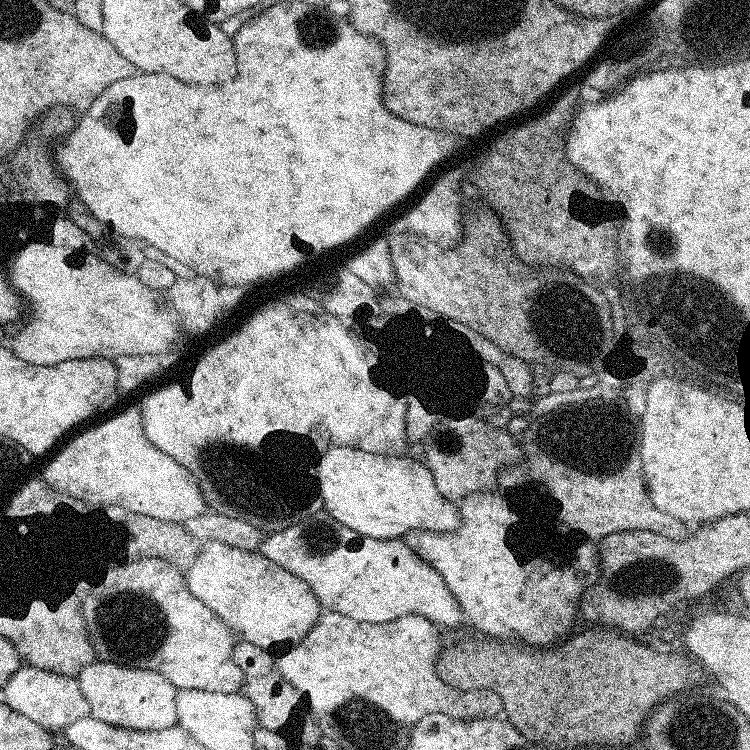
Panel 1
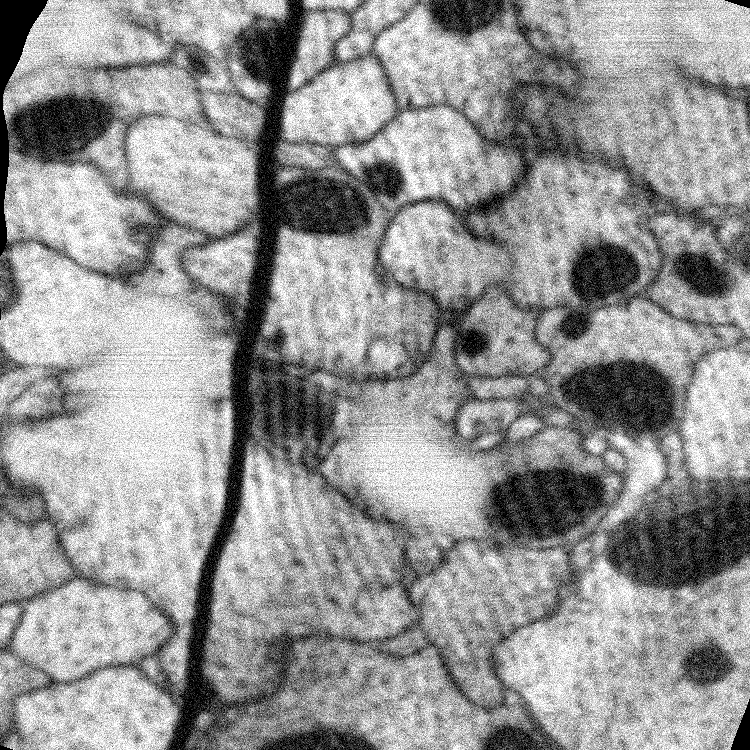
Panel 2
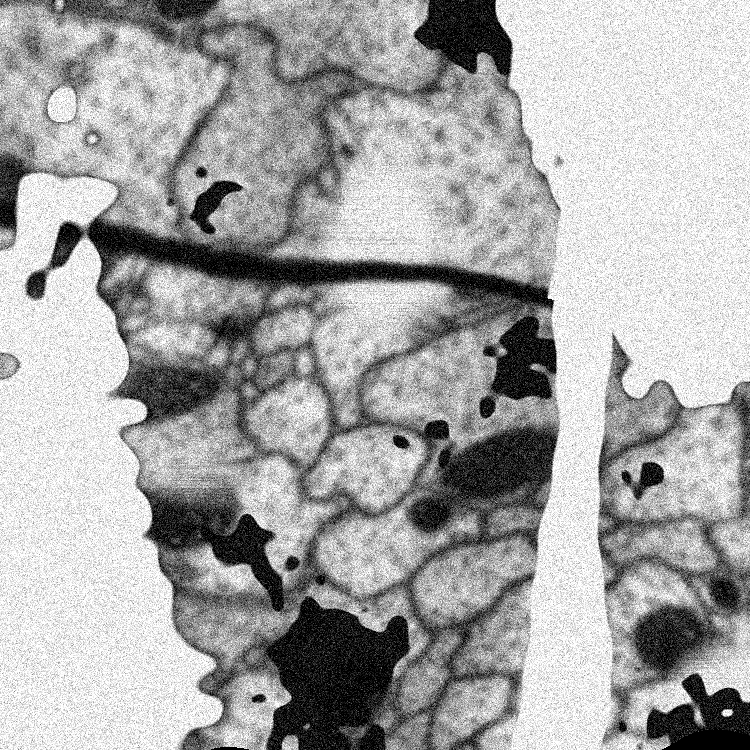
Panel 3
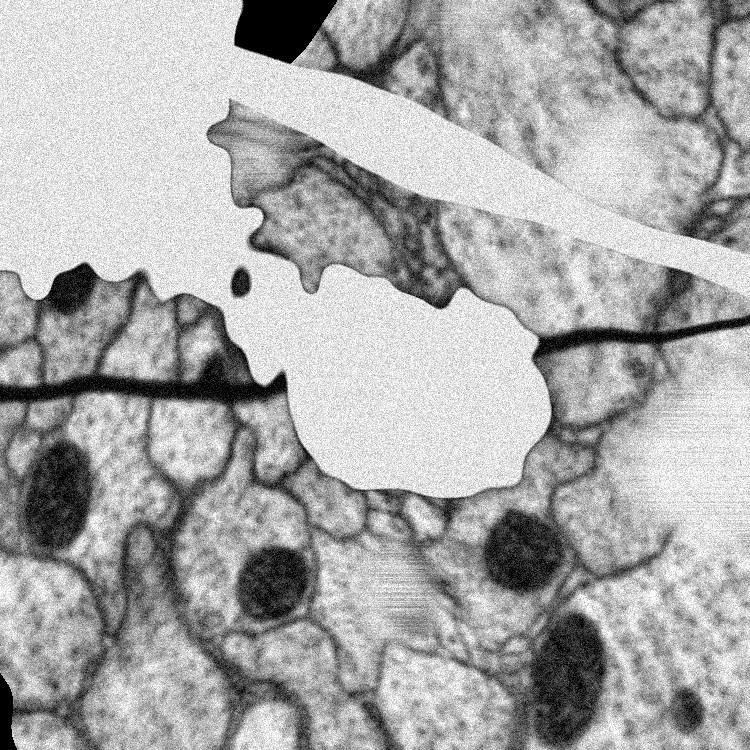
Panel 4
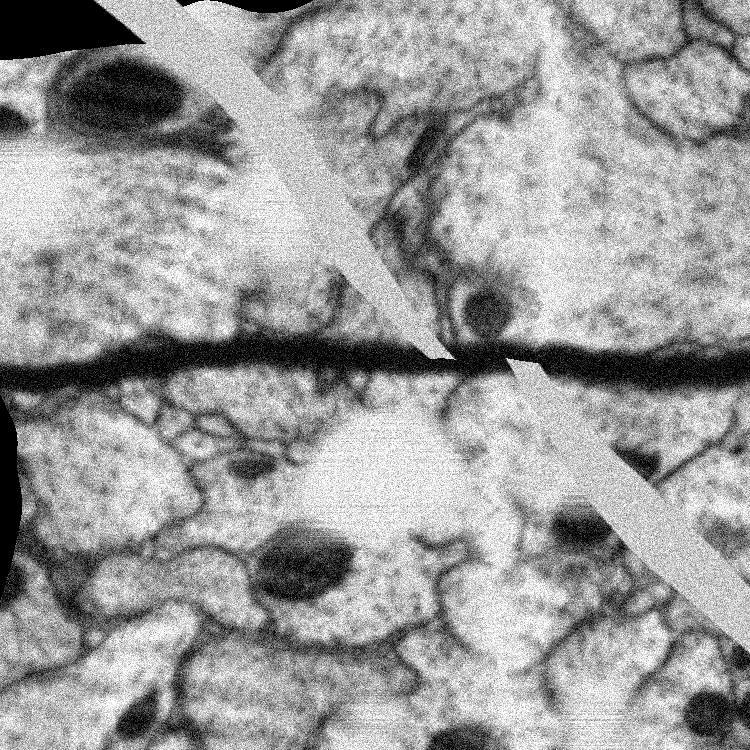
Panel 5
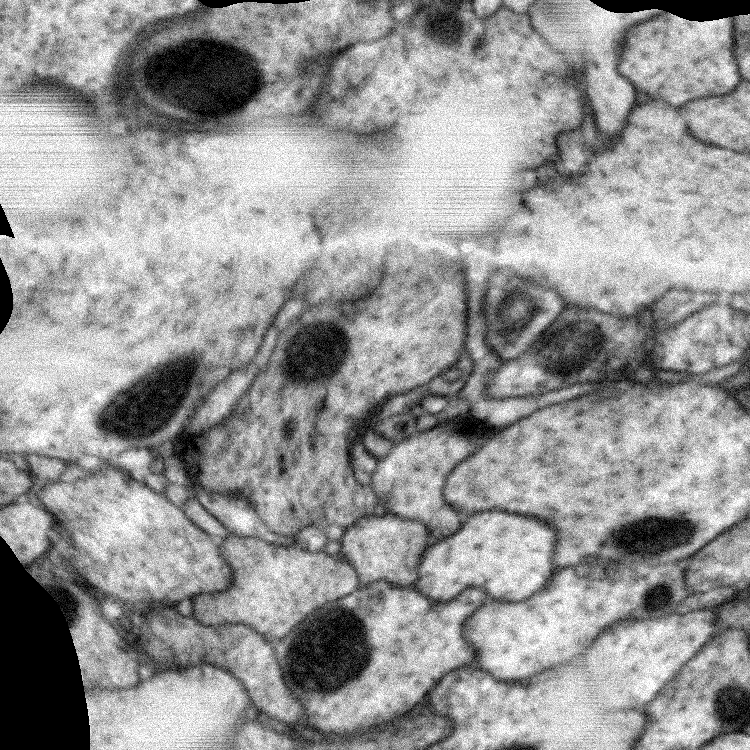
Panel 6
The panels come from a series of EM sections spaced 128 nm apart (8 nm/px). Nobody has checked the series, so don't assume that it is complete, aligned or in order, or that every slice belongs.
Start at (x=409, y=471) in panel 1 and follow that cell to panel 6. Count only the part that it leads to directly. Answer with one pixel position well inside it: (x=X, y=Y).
(x=503, y=554)

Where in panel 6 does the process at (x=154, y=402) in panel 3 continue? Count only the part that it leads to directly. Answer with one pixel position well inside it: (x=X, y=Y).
(x=270, y=588)

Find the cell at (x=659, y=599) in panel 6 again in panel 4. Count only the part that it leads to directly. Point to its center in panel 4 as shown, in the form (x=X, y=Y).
(x=187, y=428)

